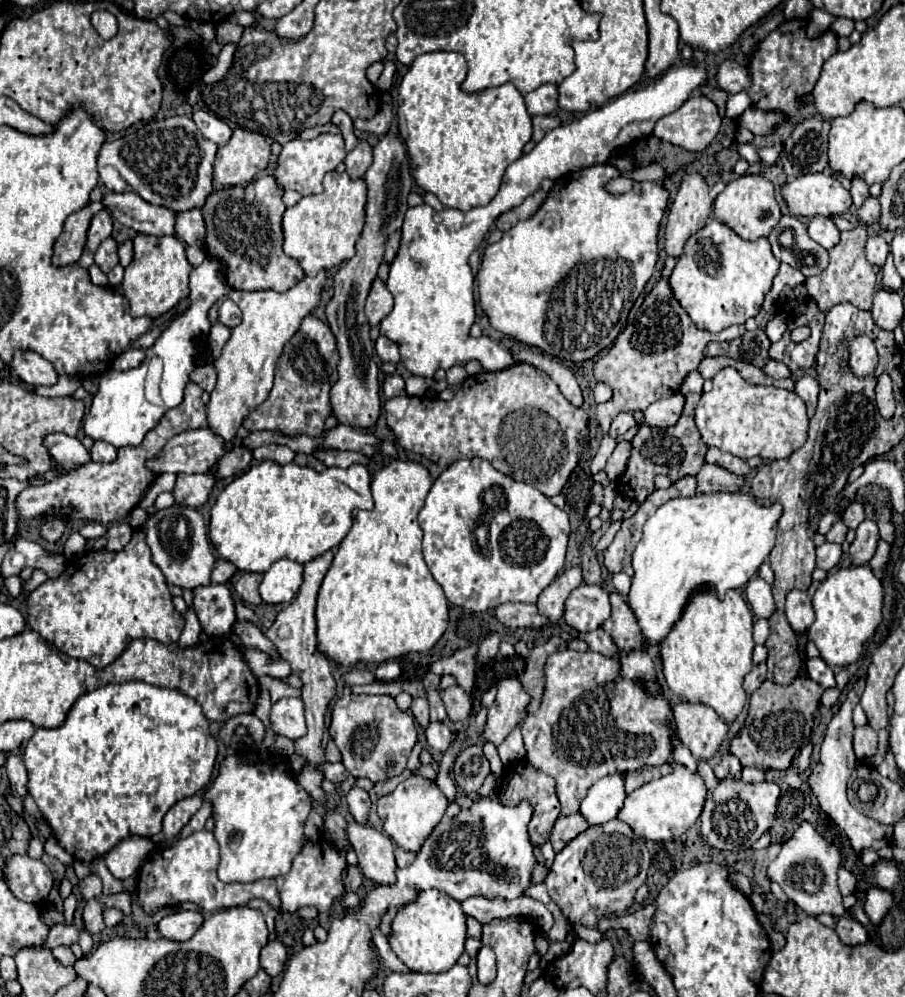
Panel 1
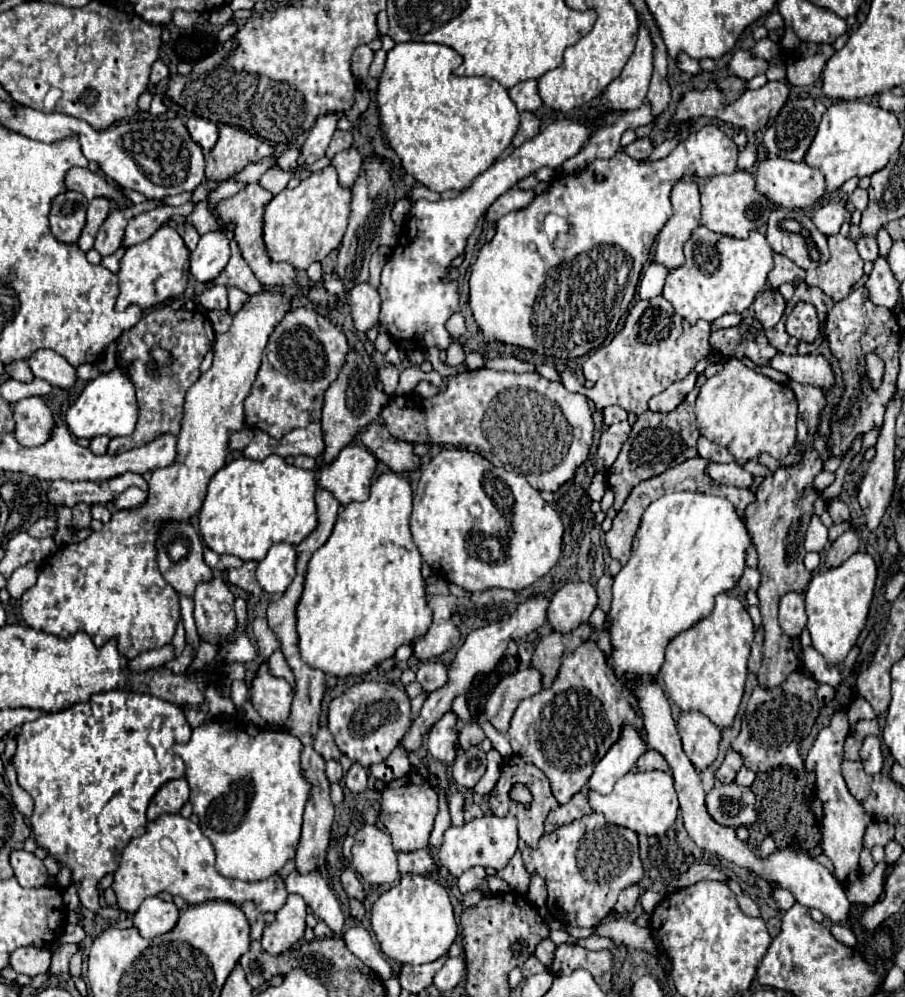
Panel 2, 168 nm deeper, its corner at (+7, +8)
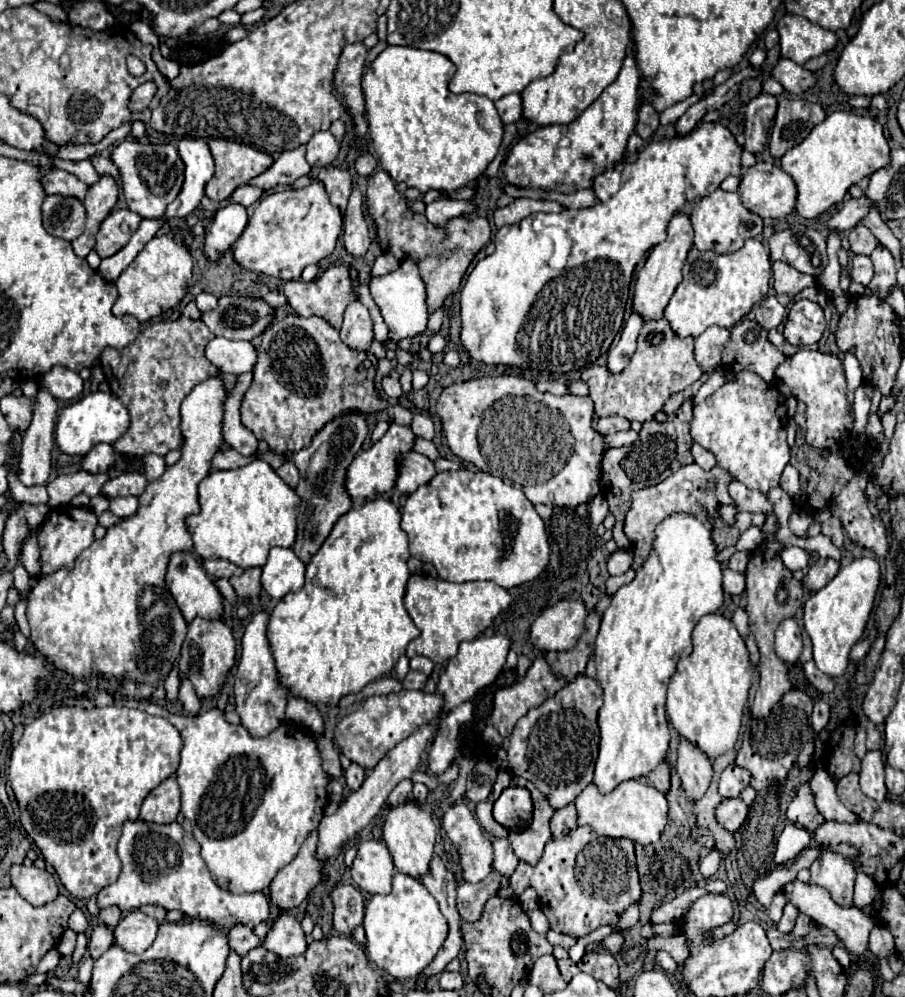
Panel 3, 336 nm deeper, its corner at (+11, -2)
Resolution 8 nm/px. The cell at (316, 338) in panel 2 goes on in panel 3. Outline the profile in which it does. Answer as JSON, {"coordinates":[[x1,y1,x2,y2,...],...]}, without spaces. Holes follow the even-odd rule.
{"coordinates":[[298,314,274,320,262,336,254,380,240,406,242,424,258,440,266,440,272,450,294,454,306,448,312,436,338,414,352,408,366,414,390,408,376,394,374,374,366,352,346,346,326,320]]}

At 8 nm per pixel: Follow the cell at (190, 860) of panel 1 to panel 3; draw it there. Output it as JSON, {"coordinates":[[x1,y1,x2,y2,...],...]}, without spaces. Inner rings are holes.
{"coordinates":[[144,820,126,822,122,826,122,836,118,840,118,856,122,860,120,876,114,884,110,884,98,892,98,906,100,908,118,906,122,912,132,912,144,904,158,904,158,906,164,906,166,910,172,910,172,908,180,910,182,914,186,914,190,918,208,920,224,930,230,930,232,924,238,924,238,922,254,928,260,922,270,918,270,898,266,898,266,894,252,892,252,894,234,896,232,892,220,888,212,880,208,866,206,866,204,858,200,856,200,844,178,822,172,822,172,824,150,824]]}

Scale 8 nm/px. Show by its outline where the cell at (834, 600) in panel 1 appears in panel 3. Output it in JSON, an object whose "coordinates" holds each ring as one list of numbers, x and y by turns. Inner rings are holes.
{"coordinates":[[860,558,840,568,840,572,816,594,812,594,804,604,804,628,814,646,814,662,818,670,826,676,842,676,848,666,850,648,860,640,870,610,874,606,874,596,880,584,880,566,874,558]]}

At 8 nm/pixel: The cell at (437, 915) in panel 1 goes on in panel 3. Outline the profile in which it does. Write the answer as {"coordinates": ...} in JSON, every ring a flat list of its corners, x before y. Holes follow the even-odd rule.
{"coordinates":[[396,872,392,892,386,896,374,894,366,904,364,930,368,960,374,962,384,974,396,980,406,980,416,978,434,960,448,936,448,922,424,884,412,876]]}

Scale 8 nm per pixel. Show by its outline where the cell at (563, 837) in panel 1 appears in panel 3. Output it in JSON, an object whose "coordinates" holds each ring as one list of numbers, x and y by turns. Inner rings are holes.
{"coordinates":[[568,804,560,810,554,812,552,820,550,820,550,830,552,830,552,838,560,838,570,830,578,828,578,814,576,814,576,806]]}

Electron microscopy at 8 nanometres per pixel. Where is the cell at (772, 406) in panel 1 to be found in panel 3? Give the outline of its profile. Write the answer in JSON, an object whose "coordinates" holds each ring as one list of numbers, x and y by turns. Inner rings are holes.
{"coordinates":[[740,370,732,382,726,382,712,396,694,406,690,434,694,442,716,456,718,466,734,480,752,490,766,492,772,486,778,486,780,474,790,460,786,426,786,400,778,388,748,370]]}

